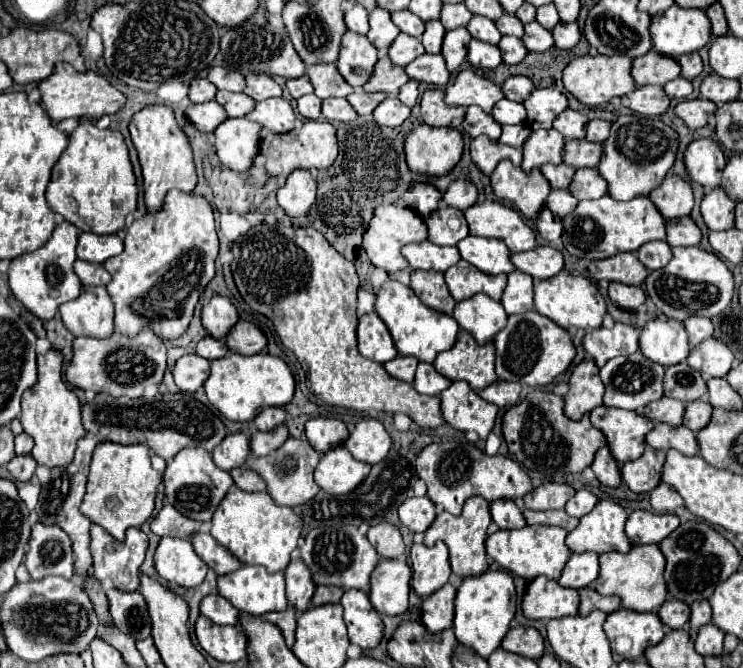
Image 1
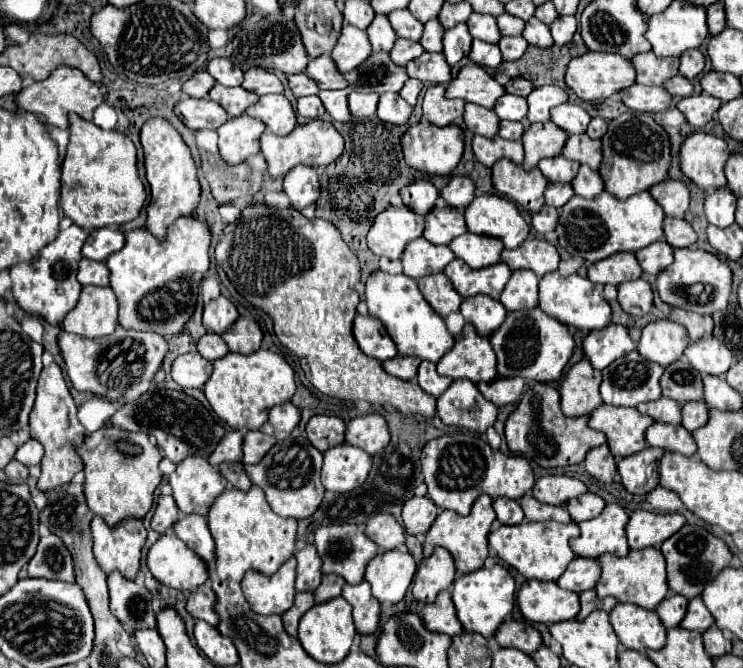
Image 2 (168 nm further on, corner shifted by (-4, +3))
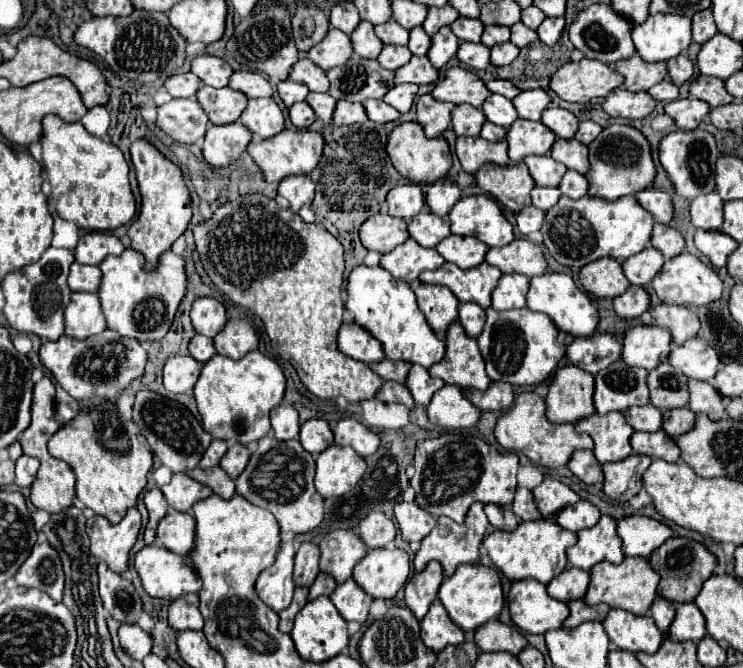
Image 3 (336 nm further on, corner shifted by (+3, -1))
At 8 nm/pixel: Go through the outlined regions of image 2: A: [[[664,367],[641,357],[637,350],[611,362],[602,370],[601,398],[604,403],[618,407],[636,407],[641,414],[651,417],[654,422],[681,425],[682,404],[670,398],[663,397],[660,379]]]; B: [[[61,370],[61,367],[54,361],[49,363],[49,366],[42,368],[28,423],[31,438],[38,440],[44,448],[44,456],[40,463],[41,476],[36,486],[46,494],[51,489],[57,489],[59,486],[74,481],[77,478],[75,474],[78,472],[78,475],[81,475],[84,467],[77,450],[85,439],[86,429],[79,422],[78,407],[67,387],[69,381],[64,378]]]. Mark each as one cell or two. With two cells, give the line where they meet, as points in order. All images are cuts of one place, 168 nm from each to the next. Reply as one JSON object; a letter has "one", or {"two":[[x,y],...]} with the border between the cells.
{"A":{"two":[[662,395],[648,401],[635,406]]},"B":"one"}

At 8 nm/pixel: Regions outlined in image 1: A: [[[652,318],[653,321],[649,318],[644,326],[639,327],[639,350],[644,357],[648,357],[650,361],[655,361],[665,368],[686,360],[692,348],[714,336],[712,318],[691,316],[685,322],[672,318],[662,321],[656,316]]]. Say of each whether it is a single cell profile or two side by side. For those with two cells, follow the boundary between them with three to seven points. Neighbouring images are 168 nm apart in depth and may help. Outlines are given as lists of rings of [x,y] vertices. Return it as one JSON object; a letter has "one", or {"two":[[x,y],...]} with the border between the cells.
{"A":{"two":[[683,322],[684,330],[687,333],[687,342],[691,348]]}}

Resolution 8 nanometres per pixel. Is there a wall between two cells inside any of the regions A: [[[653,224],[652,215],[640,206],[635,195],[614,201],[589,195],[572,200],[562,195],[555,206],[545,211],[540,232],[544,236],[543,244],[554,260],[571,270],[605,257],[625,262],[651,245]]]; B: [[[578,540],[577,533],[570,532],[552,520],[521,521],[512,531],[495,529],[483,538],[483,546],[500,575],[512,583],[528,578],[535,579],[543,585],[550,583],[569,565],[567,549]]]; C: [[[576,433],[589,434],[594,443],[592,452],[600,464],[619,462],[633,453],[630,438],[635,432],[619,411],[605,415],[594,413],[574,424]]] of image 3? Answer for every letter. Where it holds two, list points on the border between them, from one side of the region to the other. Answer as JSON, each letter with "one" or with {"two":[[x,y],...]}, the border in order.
{"A":"one","B":"one","C":"one"}

